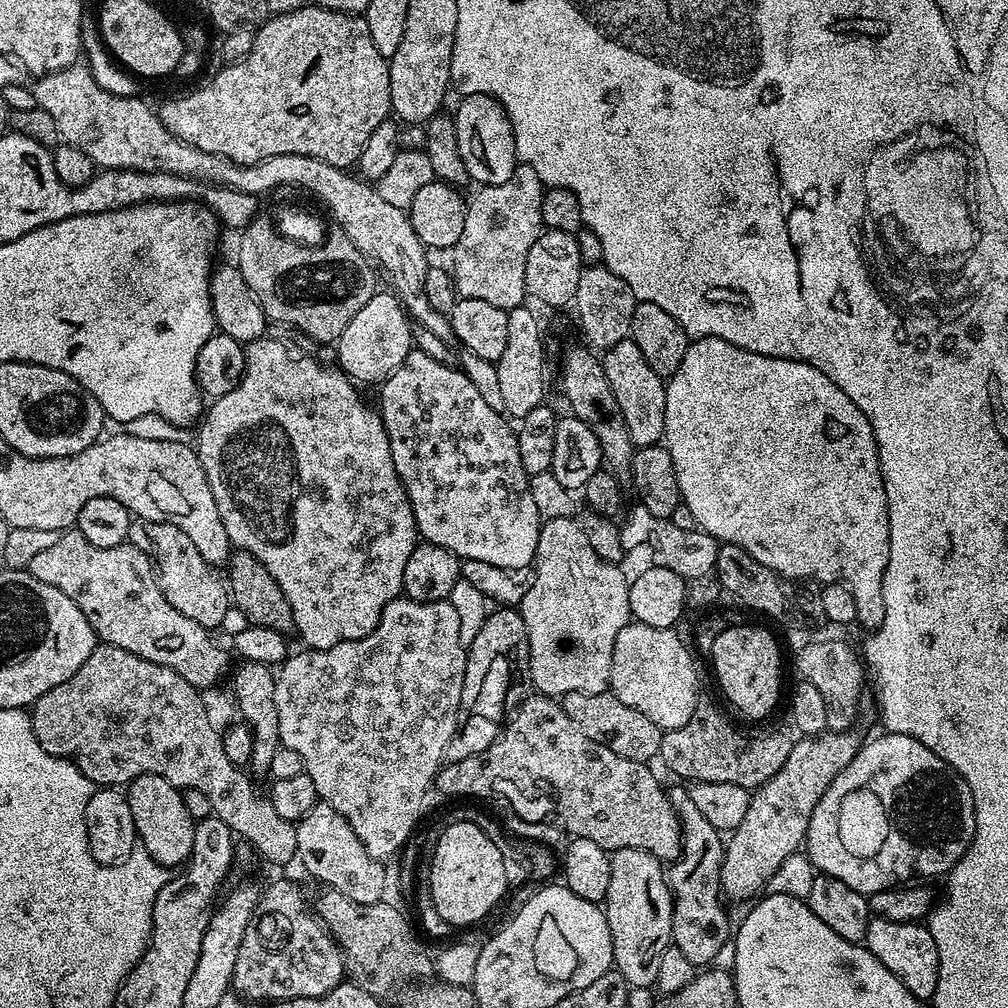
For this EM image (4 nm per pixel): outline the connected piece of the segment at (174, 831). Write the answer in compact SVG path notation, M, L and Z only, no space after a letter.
M141 774L126 785L126 795L130 802L130 814L134 814L136 835L143 851L152 855L159 864L183 865L192 855L196 829L196 821L192 820L186 810L183 791L158 774Z

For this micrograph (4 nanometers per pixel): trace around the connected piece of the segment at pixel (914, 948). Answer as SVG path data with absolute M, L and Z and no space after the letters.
M872 916L862 943L894 978L898 978L898 982L902 982L902 986L906 986L906 990L910 990L910 994L914 994L914 998L931 1001L938 986L938 946L934 946L934 938L923 923L903 924Z

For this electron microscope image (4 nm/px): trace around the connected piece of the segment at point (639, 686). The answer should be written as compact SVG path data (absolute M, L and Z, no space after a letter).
M630 622L618 630L618 638L614 638L614 658L610 666L610 691L630 710L638 714L646 714L650 722L654 722L662 730L671 730L686 726L690 722L690 714L694 714L698 703L696 695L700 692L700 684L696 681L696 664L688 653L686 645L680 641L676 628L659 628Z

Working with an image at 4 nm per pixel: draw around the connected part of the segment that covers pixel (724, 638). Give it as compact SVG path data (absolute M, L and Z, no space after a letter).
M729 623L722 634L715 639L710 655L712 668L716 671L716 680L724 691L724 696L744 716L760 720L772 712L772 707L780 700L780 644L764 628L756 624Z

